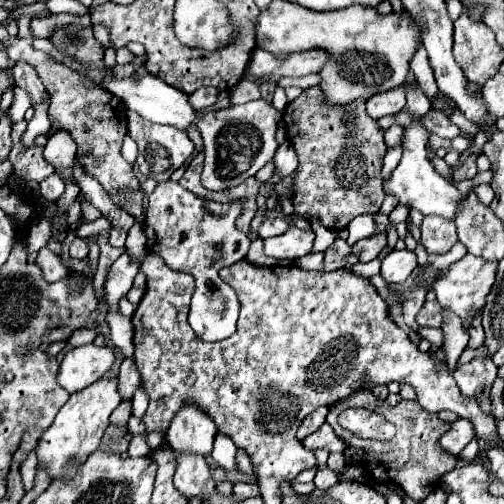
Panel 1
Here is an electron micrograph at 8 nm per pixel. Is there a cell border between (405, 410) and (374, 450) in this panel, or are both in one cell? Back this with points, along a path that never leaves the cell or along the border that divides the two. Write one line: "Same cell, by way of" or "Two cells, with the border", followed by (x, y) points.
Same cell, by way of (396, 441)

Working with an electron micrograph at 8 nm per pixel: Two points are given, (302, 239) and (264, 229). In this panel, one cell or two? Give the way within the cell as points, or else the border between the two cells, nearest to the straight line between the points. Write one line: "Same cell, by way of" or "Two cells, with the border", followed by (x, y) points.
Two cells, with the border (264, 241), (267, 238), (272, 238), (284, 234), (285, 232), (287, 232), (287, 230), (289, 230), (291, 224)

